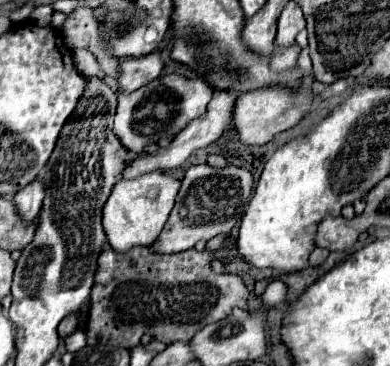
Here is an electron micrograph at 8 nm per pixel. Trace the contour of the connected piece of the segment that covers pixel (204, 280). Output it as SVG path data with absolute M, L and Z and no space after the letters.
M106 244L106 246L104 246L102 256L98 258L96 282L94 282L94 286L92 286L90 314L88 314L88 324L86 324L86 338L88 338L88 344L90 344L90 346L94 346L94 344L102 342L102 344L122 346L122 348L126 348L126 350L132 350L134 346L138 346L138 344L140 344L140 340L142 340L142 336L144 336L144 334L148 334L150 338L160 340L160 342L164 342L164 344L172 344L172 342L176 342L176 340L188 342L188 338L192 338L192 336L194 336L200 328L204 328L206 324L210 324L210 322L218 322L218 320L226 318L226 314L230 314L230 310L232 310L234 306L246 308L248 288L244 286L242 278L240 278L240 276L234 276L234 274L218 274L218 272L214 272L214 270L210 268L210 262L212 262L212 260L214 260L214 250L208 250L208 248L206 248L206 250L202 250L202 252L198 252L196 248L192 248L192 250L186 250L186 252L158 254L158 252L154 252L150 246L148 246L148 248L146 248L146 246L142 246L142 248L134 248L134 250L130 250L128 254L116 254L116 252L114 252L114 250L110 250L110 246Z

